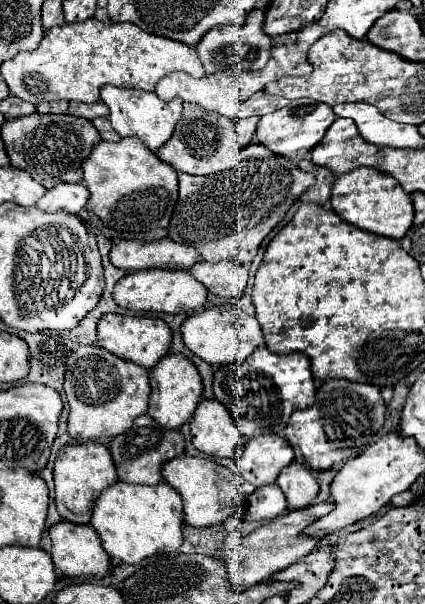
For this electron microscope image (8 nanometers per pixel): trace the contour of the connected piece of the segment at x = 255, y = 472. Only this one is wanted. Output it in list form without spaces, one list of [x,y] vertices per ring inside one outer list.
[[[257,436],[247,440],[235,472],[259,488],[273,484],[279,472],[291,462],[293,448],[283,436]]]

